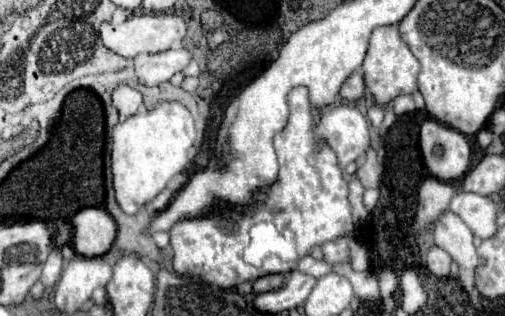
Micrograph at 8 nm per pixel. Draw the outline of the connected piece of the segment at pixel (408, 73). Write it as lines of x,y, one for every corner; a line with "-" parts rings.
397,26
375,28
369,40
365,62
363,62
365,86
373,94
375,102
379,106
385,106
399,94
413,94
417,90
417,74
419,74
419,60
413,56
409,46
401,40

